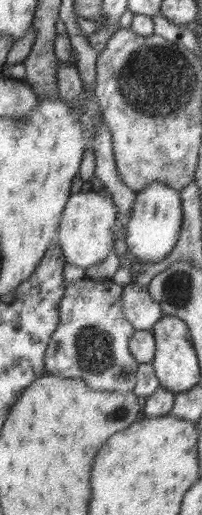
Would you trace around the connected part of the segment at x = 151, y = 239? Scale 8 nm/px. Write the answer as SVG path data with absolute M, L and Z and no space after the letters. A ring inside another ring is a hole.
M155 181L136 193L129 221L125 225L128 252L139 262L159 262L175 248L183 224L180 191Z

